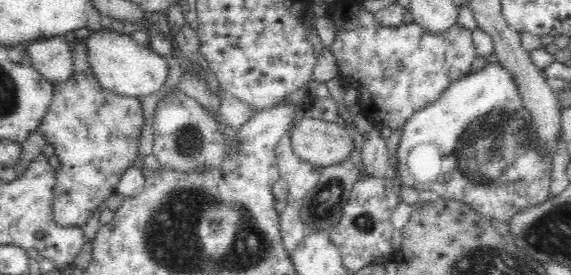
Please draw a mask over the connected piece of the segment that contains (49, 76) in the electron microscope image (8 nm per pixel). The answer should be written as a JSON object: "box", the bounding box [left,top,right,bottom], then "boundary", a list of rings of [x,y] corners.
{"box":[25,37,73,84],"boundary":[[[62,37],[39,39],[25,45],[33,67],[52,84],[67,81],[73,73],[69,43]]]}

